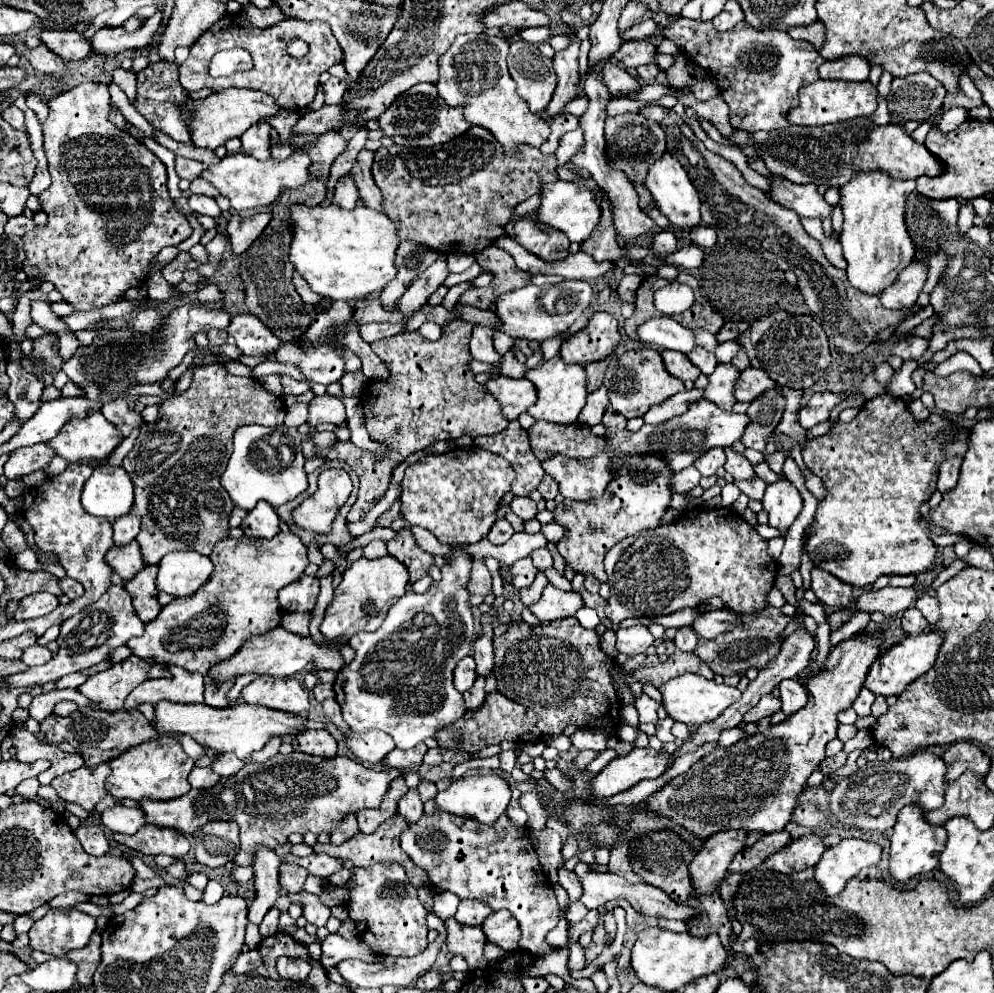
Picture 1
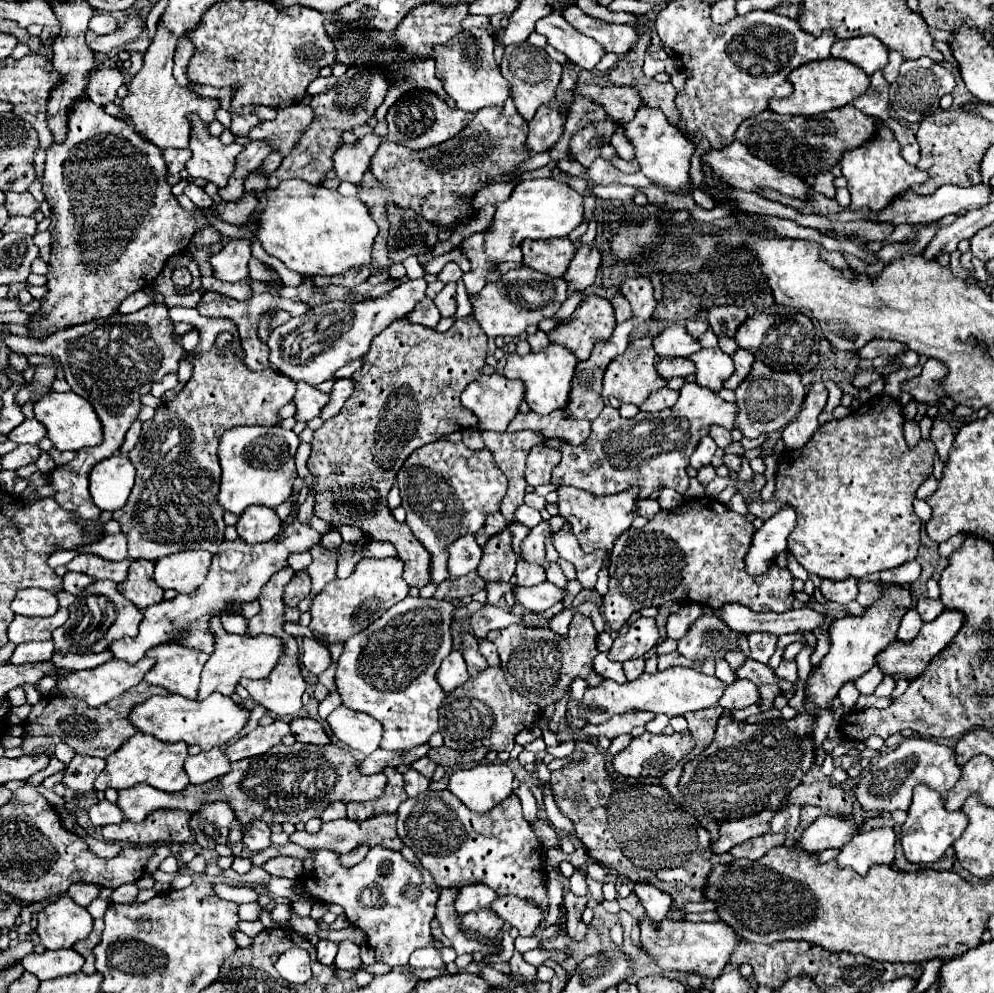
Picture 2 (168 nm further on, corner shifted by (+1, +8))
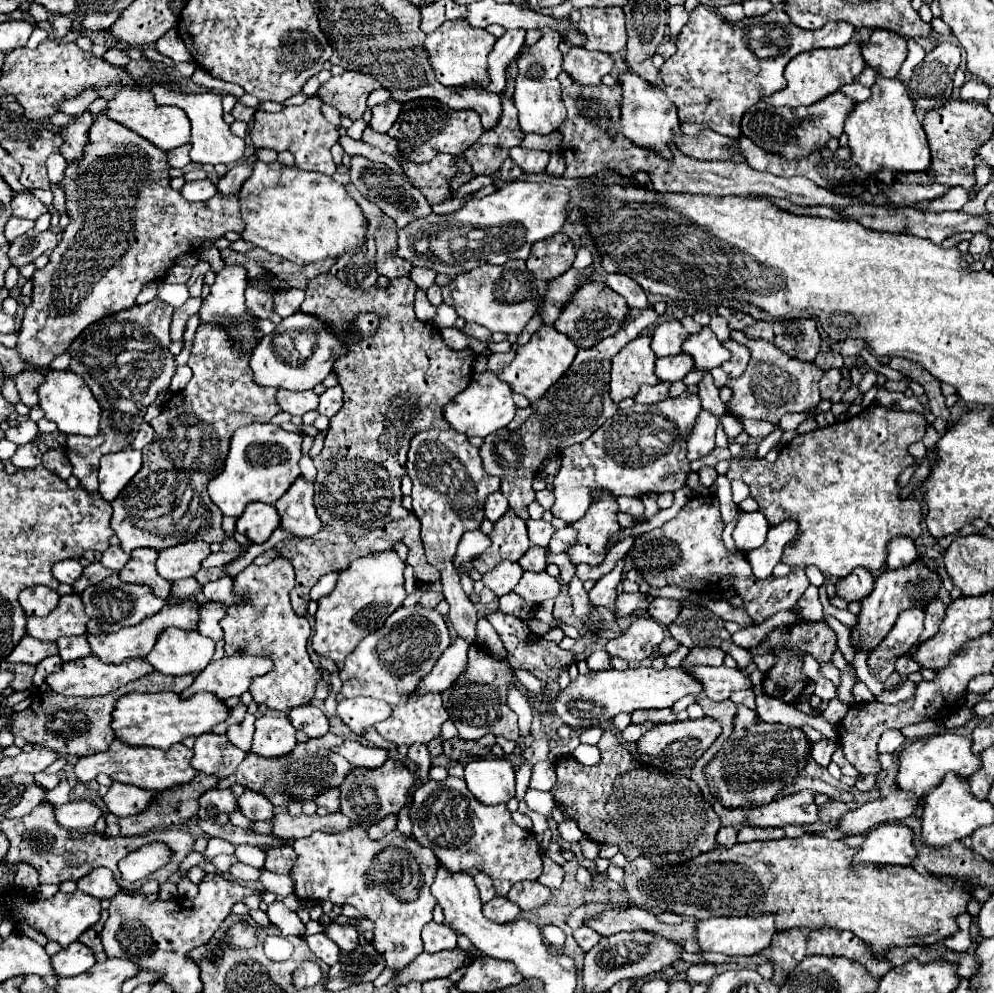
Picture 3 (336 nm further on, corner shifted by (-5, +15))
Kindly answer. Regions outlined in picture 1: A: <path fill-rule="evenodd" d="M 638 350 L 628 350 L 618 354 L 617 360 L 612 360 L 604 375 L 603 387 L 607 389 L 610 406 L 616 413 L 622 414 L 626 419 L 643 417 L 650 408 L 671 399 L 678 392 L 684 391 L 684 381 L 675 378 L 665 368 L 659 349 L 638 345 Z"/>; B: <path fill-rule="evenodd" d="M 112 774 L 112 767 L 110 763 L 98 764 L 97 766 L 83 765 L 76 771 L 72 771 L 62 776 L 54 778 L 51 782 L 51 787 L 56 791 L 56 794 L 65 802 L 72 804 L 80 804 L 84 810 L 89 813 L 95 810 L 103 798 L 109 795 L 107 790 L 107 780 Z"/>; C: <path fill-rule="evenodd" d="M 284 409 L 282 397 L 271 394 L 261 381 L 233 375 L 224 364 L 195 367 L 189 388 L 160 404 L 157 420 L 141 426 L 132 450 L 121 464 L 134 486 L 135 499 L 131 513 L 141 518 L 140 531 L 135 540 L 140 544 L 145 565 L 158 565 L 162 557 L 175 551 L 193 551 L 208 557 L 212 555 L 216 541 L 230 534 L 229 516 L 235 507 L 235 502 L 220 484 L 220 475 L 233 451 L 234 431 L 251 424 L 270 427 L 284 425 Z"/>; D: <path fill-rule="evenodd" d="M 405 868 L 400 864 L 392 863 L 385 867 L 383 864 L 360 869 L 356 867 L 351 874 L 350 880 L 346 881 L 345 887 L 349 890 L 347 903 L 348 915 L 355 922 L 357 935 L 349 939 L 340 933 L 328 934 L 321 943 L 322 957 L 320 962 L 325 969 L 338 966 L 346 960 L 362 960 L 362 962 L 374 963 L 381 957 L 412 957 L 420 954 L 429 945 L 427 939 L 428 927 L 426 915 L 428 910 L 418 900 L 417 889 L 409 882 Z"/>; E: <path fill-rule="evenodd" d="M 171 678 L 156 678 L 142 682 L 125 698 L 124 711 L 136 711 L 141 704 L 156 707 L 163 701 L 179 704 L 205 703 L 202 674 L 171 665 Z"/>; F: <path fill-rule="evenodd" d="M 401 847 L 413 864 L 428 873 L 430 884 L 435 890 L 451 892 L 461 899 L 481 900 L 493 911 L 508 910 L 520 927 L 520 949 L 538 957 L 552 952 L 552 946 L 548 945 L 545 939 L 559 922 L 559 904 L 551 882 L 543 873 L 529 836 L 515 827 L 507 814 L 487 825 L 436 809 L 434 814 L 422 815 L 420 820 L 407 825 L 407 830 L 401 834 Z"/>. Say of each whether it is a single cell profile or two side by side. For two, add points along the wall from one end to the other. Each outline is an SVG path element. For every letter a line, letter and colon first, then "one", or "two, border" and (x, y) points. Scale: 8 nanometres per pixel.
A: one
B: one
C: one
D: two, border (356, 936), (359, 936), (380, 957)
E: one
F: one

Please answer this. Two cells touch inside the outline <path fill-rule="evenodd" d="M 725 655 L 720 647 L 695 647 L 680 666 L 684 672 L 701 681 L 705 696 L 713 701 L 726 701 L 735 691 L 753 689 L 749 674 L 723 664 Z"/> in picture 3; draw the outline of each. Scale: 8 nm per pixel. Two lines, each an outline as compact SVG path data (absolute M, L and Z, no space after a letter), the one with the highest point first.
M695 647L691 649L689 655L683 659L681 668L691 668L693 666L720 666L726 653L720 647Z
M693 666L684 668L684 672L701 681L705 696L713 701L726 701L735 691L752 690L753 682L749 674L741 669L720 666Z

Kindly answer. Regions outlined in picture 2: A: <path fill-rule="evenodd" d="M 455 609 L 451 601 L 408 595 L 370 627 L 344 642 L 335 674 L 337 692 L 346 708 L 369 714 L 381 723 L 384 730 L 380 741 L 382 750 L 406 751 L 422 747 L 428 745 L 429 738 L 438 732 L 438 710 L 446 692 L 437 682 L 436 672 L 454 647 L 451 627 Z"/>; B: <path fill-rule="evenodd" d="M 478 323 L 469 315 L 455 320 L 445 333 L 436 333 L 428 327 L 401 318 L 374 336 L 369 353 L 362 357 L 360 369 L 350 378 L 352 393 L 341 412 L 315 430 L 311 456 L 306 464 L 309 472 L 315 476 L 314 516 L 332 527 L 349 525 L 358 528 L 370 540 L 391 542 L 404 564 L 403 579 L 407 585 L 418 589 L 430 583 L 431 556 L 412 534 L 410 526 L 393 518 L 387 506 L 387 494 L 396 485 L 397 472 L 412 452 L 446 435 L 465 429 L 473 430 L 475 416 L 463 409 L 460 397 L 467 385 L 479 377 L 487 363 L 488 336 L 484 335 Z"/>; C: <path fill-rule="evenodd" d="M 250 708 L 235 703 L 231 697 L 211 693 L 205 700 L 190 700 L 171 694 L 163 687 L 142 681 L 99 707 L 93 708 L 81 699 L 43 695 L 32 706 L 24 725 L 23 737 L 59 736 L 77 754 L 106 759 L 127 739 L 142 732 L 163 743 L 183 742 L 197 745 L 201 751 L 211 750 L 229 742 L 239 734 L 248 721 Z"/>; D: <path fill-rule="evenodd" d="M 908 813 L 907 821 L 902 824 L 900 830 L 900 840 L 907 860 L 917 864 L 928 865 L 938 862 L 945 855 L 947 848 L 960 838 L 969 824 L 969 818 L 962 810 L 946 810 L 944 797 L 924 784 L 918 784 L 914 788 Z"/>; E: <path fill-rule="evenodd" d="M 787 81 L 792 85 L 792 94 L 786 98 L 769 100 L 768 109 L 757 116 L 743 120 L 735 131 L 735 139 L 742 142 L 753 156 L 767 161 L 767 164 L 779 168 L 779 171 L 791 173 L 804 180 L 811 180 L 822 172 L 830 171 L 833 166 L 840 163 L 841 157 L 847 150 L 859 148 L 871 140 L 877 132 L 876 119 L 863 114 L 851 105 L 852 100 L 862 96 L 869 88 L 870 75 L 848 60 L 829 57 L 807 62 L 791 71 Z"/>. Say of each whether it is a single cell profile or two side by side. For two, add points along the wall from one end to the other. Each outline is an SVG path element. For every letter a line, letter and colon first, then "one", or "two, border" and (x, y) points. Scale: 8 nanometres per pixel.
A: one
B: one
C: two, border (169, 694), (156, 694), (148, 697), (130, 711), (127, 719), (138, 731)
D: one
E: two, border (850, 105), (845, 104), (810, 115), (782, 114), (767, 109)

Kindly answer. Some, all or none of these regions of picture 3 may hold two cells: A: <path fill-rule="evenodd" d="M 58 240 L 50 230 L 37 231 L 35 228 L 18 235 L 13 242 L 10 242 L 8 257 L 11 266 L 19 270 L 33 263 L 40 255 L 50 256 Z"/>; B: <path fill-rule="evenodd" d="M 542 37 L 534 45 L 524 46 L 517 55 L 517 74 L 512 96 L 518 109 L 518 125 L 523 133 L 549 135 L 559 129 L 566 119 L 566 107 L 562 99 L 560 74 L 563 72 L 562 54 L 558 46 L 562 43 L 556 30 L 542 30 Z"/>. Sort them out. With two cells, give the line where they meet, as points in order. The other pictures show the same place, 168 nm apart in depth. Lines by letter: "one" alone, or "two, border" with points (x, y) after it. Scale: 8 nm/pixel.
A: one
B: one

